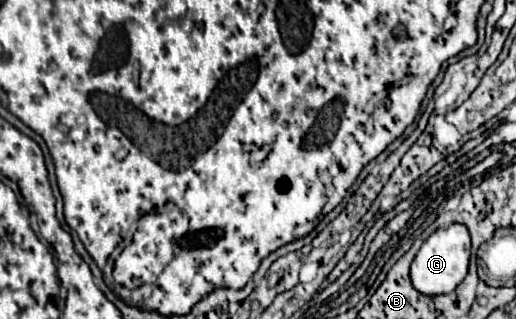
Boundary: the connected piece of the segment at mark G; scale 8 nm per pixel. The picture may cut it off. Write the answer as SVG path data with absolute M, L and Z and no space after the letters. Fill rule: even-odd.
M454 223L450 227L436 229L420 247L416 253L412 265L410 265L410 281L412 287L428 297L444 295L454 291L468 273L468 261L470 261L470 235L468 229L460 223Z

